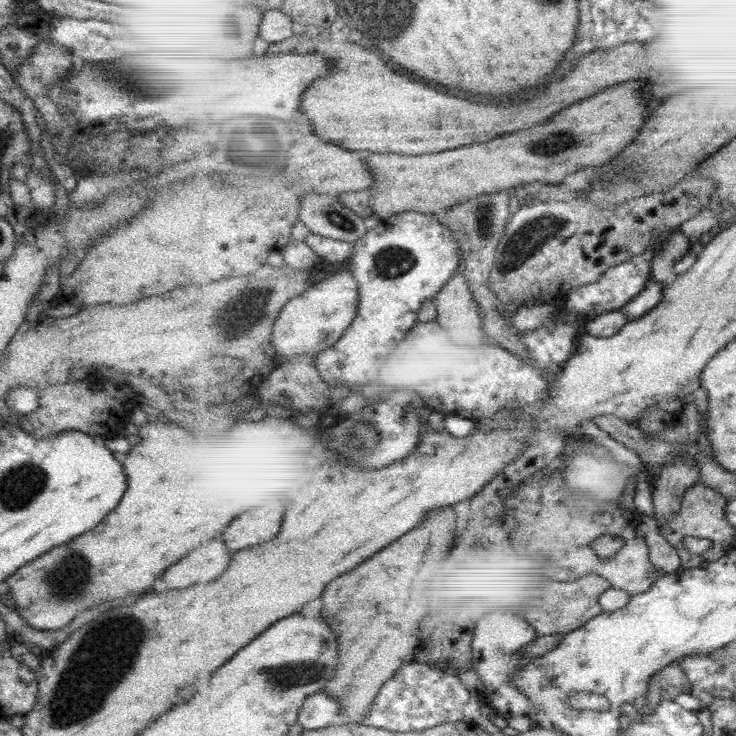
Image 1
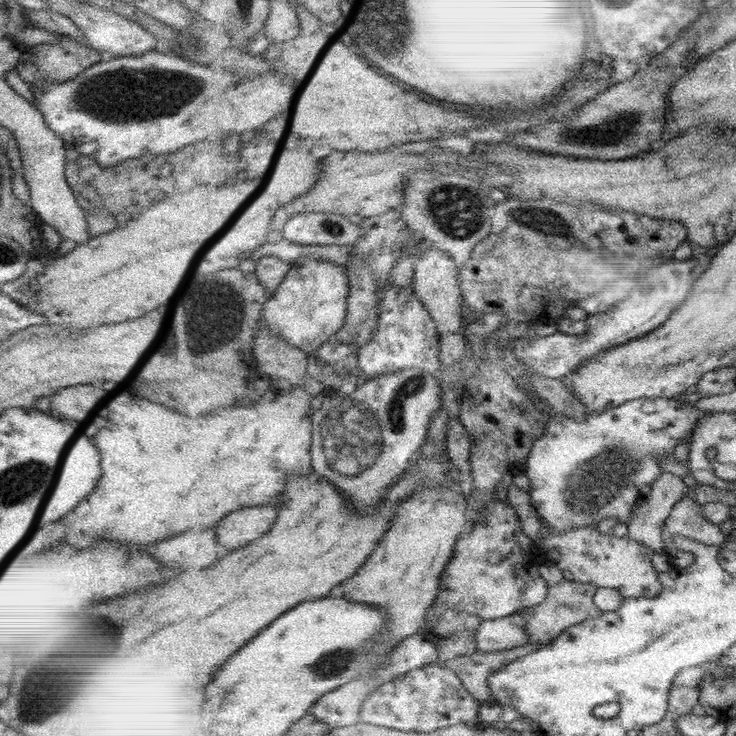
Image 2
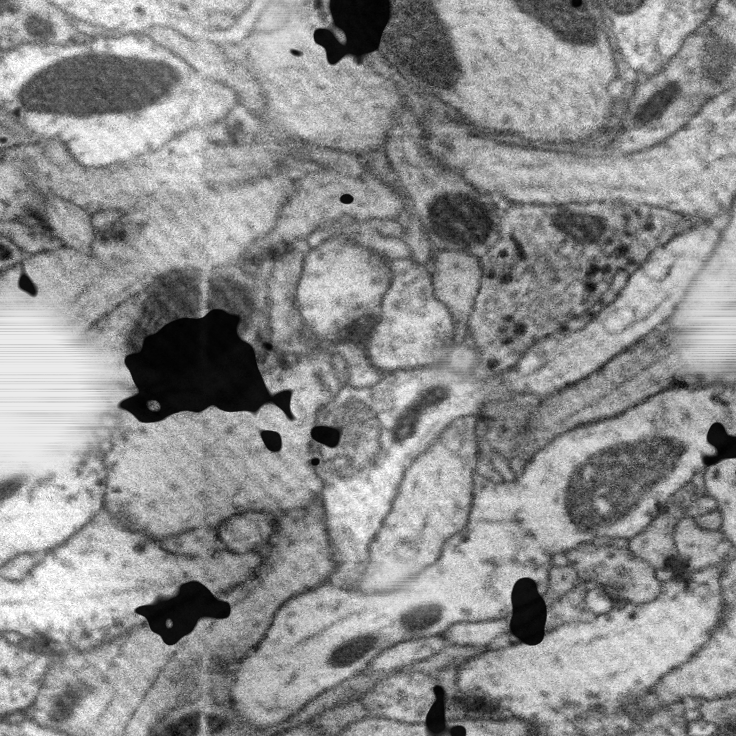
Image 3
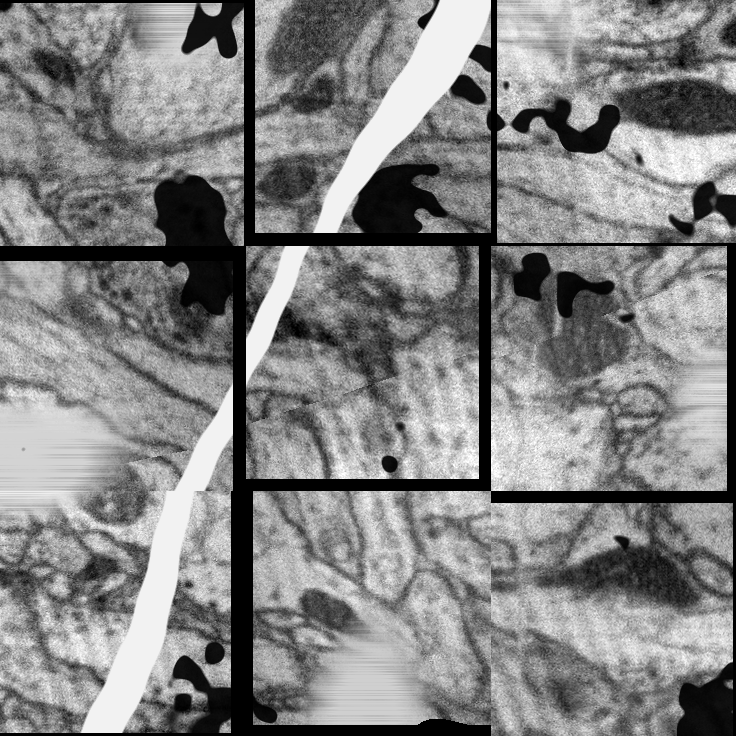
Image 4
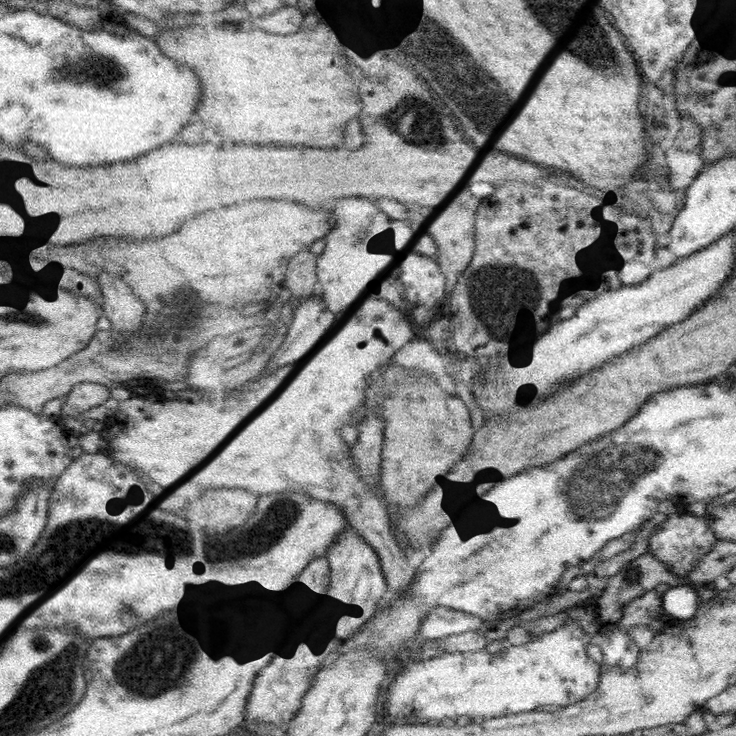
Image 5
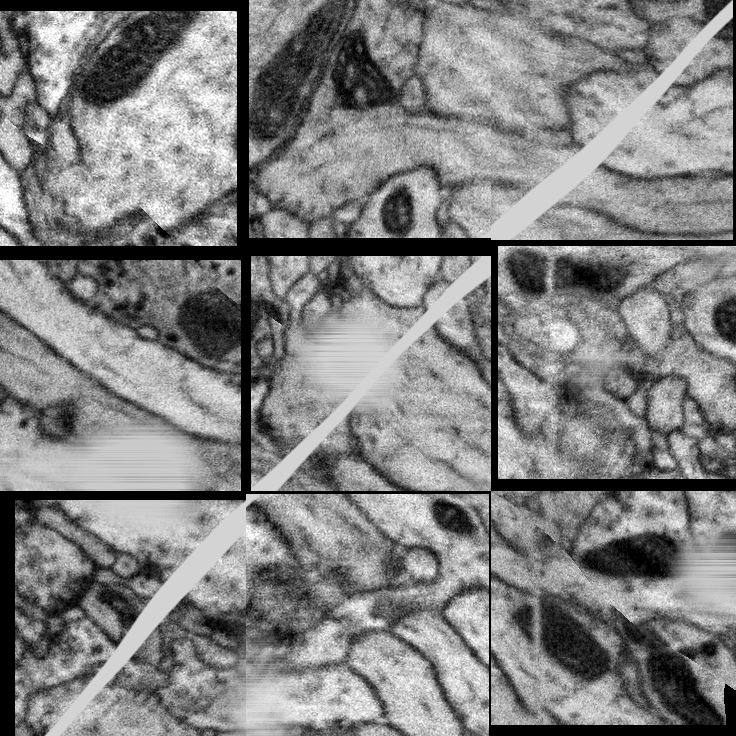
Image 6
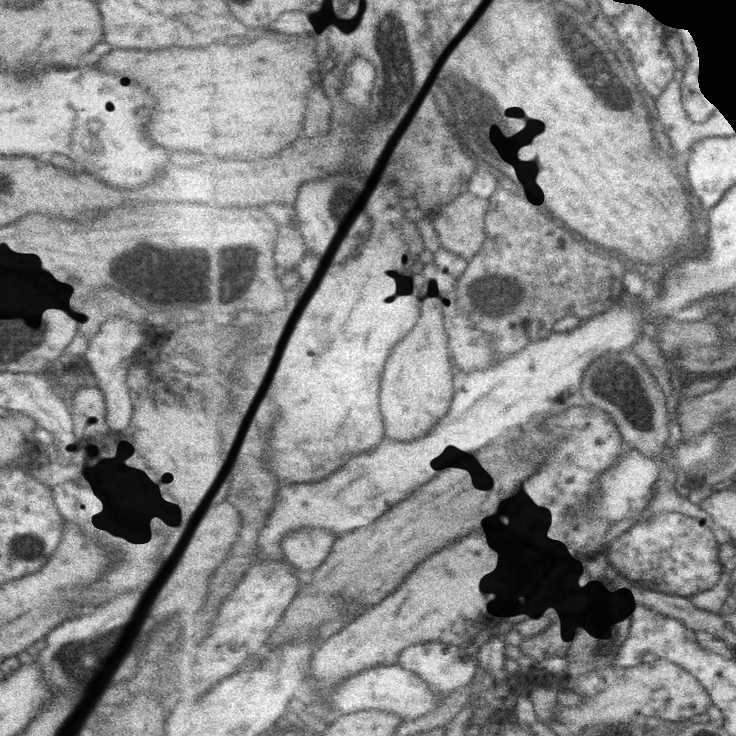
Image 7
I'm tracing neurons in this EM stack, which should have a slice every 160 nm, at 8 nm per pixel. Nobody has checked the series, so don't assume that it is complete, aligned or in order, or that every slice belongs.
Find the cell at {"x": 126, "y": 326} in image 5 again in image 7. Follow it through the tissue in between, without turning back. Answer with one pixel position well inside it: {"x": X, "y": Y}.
{"x": 106, "y": 355}

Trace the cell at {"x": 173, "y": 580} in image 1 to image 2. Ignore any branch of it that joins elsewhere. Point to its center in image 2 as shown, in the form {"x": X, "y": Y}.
{"x": 195, "y": 550}

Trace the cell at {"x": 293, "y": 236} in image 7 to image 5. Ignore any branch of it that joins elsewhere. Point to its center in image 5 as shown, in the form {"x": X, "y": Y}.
{"x": 303, "y": 274}

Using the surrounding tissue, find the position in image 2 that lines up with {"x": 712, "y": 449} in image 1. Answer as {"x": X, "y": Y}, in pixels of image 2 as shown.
{"x": 695, "y": 448}

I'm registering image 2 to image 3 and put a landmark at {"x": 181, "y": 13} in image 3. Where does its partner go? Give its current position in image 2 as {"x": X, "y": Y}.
{"x": 197, "y": 22}

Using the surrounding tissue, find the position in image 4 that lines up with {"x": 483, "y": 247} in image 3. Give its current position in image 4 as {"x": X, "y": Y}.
{"x": 237, "y": 221}

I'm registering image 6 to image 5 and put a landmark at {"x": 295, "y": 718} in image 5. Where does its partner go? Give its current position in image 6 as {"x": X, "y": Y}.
{"x": 460, "y": 714}

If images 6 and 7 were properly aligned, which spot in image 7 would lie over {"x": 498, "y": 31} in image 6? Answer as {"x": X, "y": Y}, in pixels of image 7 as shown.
{"x": 239, "y": 56}

